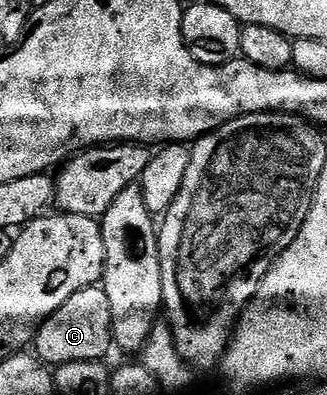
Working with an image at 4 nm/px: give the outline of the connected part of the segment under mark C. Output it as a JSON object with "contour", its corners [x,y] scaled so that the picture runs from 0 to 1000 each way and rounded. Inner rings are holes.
{"contour":[[[309,727],[232,737],[174,782],[159,800],[113,825],[104,884],[119,914],[153,929],[174,929],[220,914],[312,914],[321,894],[343,884],[343,787],[330,747]]]}

